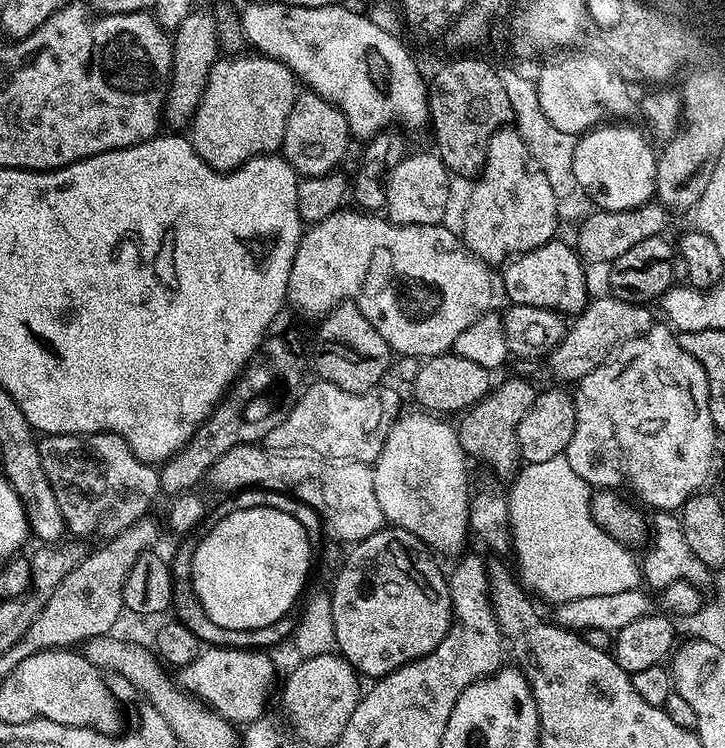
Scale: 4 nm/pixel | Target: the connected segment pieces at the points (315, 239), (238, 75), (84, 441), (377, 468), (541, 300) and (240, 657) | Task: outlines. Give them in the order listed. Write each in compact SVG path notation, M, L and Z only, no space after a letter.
M343 208L322 223L311 225L301 235L295 251L287 301L314 320L323 319L340 303L356 303L395 355L417 360L445 355L455 347L458 335L491 311L494 294L491 267L469 251L463 239L444 224L400 225L378 216L381 215Z
M253 55L228 56L225 60L223 57L213 62L200 105L190 121L190 139L194 150L211 168L219 172L233 172L253 156L279 153L283 135L286 134L286 122L298 95L297 76L287 65L266 55Z
M44 434L39 441L42 470L50 478L58 506L62 506L65 529L73 537L111 538L153 511L152 503L161 495L159 471L137 458L118 434Z
M413 408L414 410L408 412L408 410L403 411L399 416L397 416L395 422L391 426L386 438L386 442L383 444L383 450L380 451L379 458L374 462L373 471L374 471L374 488L376 492L376 498L378 498L378 503L382 512L385 516L385 519L393 526L397 528L402 528L407 530L407 532L415 534L423 543L430 547L435 553L442 554L454 554L453 556L459 555L464 549L462 549L465 544L468 536L470 537L469 529L469 502L471 500L472 486L468 484L468 456L462 447L459 433L457 429L452 425L452 427L442 421L441 417L437 415L428 413L424 410L419 410Z
M560 238L547 240L542 246L521 252L503 265L504 292L514 304L529 304L553 308L561 314L579 314L588 307L588 276L584 273L585 261L581 260L571 243L563 244Z
M208 646L201 656L190 662L190 666L179 669L178 683L185 692L203 700L217 714L232 721L233 725L255 724L265 715L264 703L268 700L268 691L276 676L276 668L267 654L267 651L250 648Z

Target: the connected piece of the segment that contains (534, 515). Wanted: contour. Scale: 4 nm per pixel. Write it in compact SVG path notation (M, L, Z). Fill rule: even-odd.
M567 455L555 456L547 462L524 464L511 481L510 487L512 492L507 493L507 498L512 519L515 567L518 569L519 579L537 597L540 595L544 600L553 600L552 604L557 606L576 598L617 594L641 587L642 568L637 557L635 560L628 553L631 551L611 537L592 517L593 489L582 478L578 478Z

